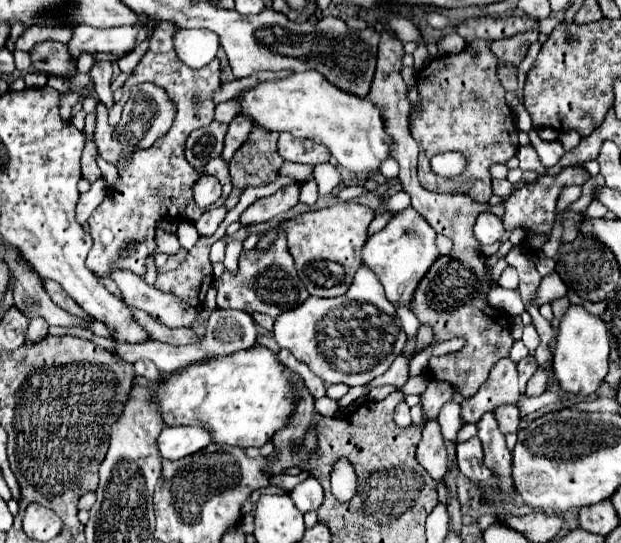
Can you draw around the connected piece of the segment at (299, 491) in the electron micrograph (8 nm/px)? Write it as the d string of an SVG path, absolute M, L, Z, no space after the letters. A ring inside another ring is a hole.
M307 477L291 491L291 499L301 513L317 511L323 503L323 487L315 477Z

